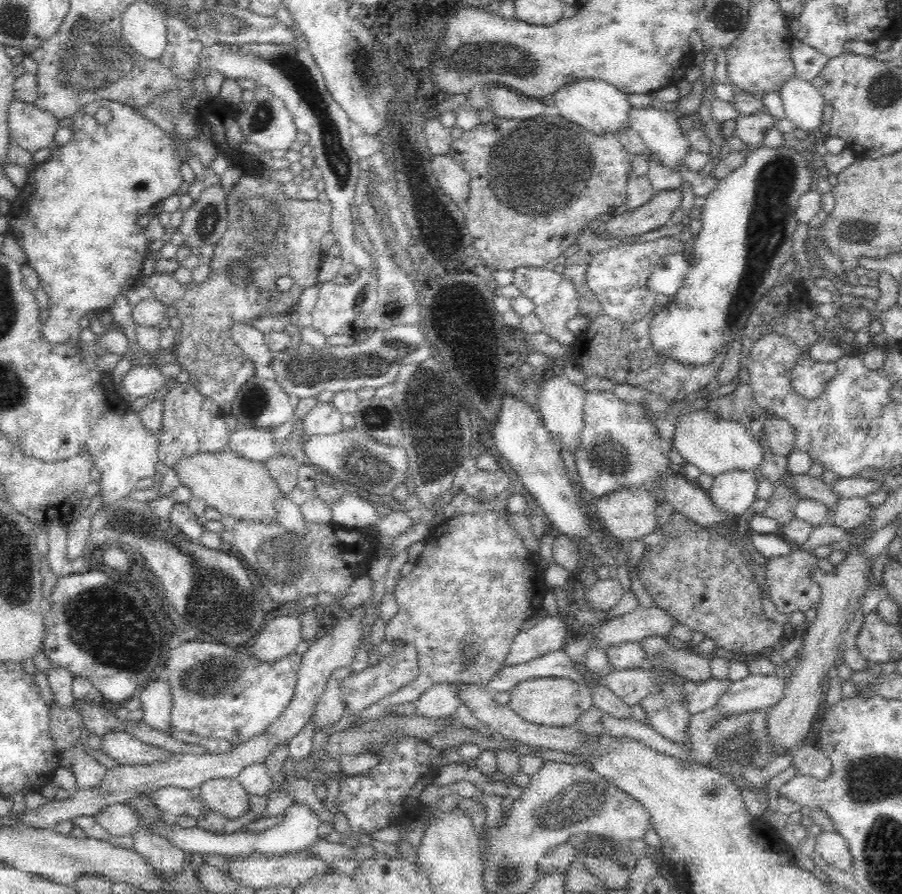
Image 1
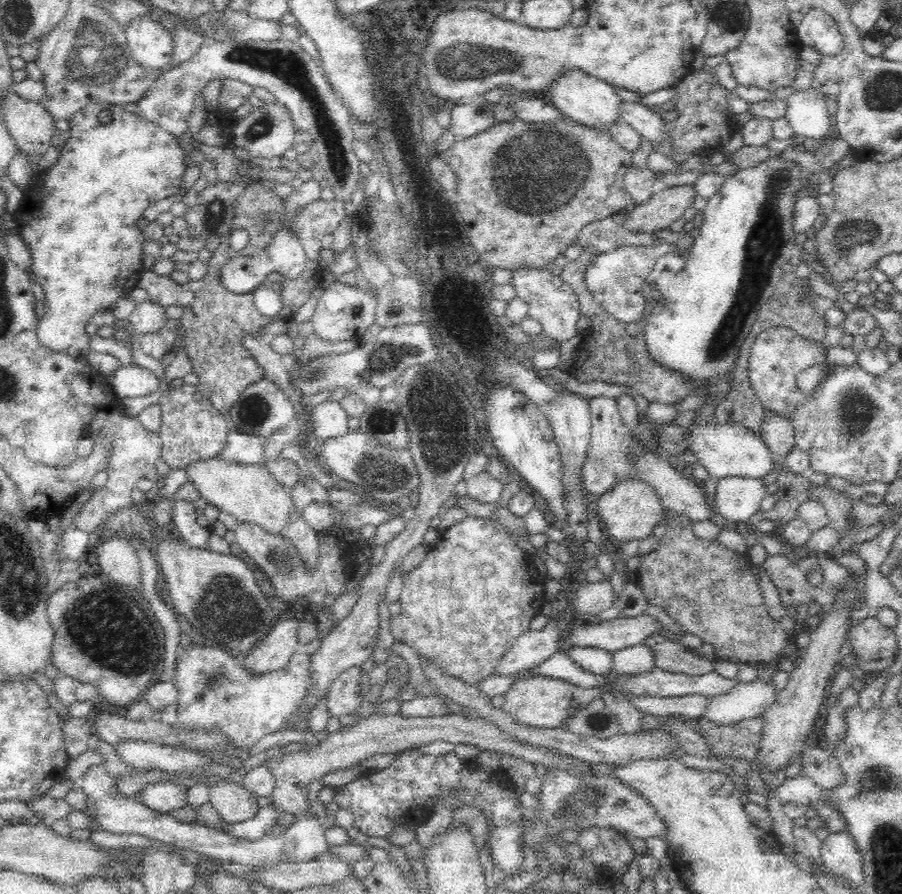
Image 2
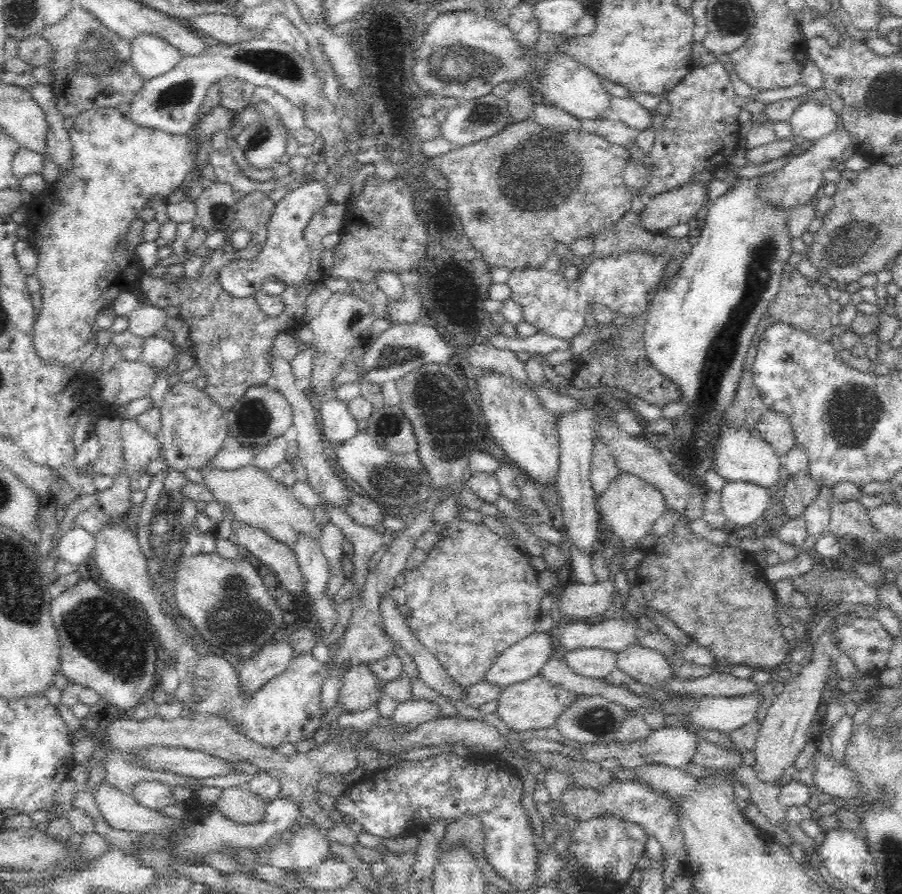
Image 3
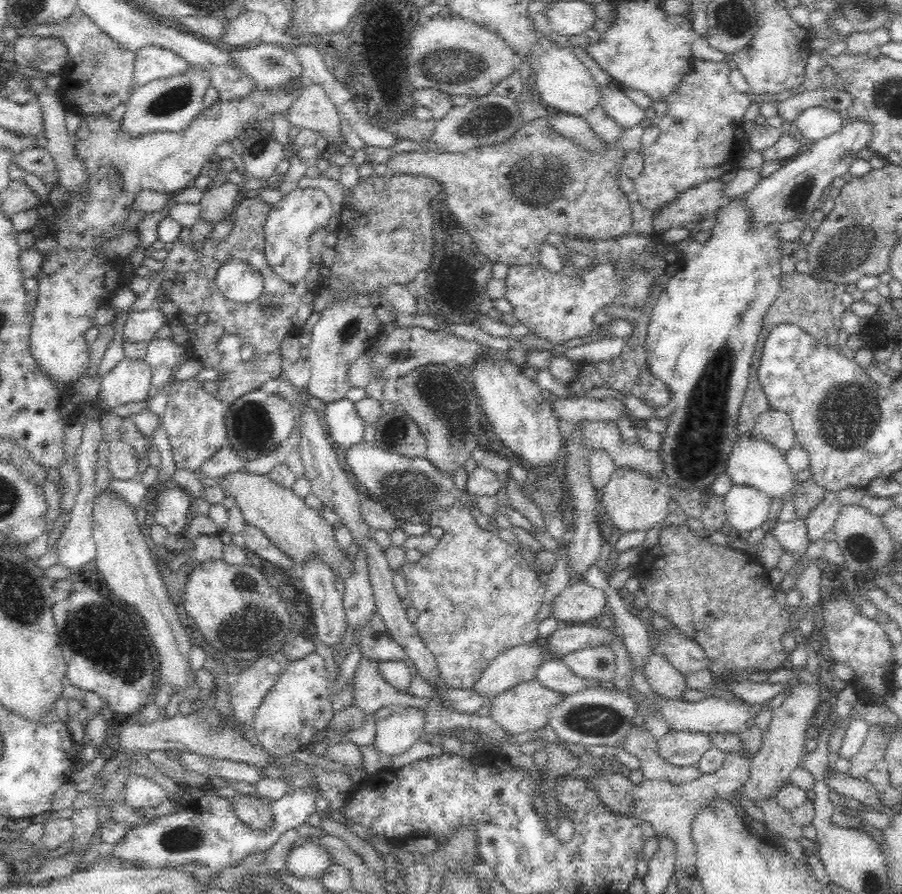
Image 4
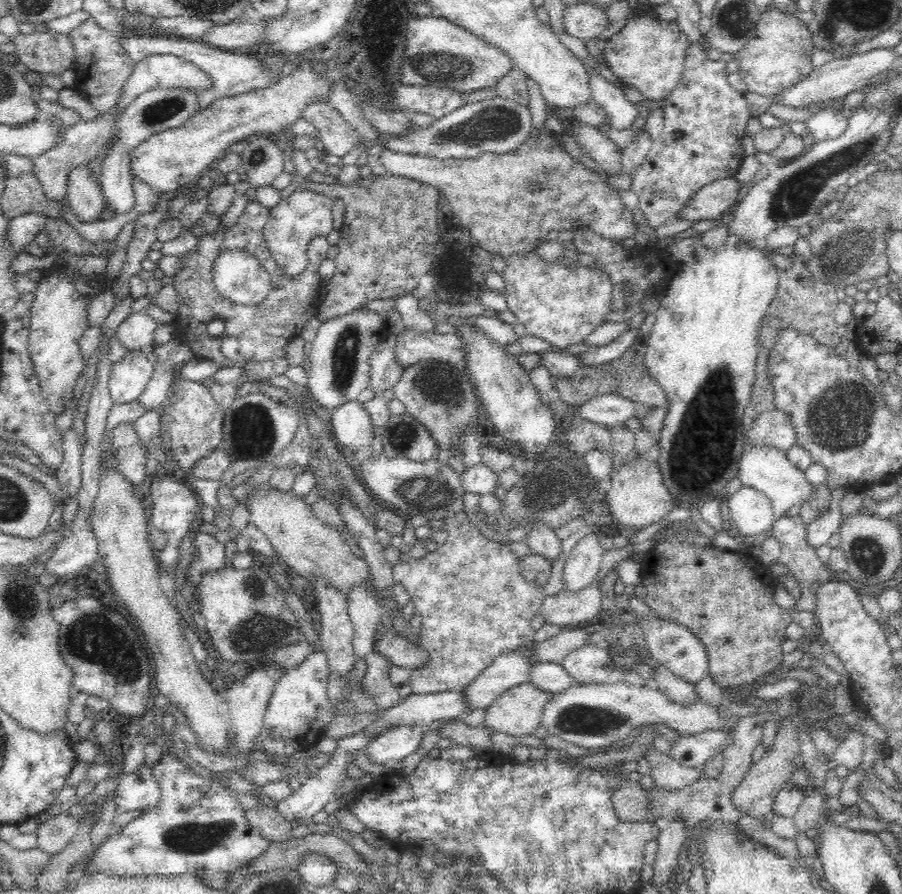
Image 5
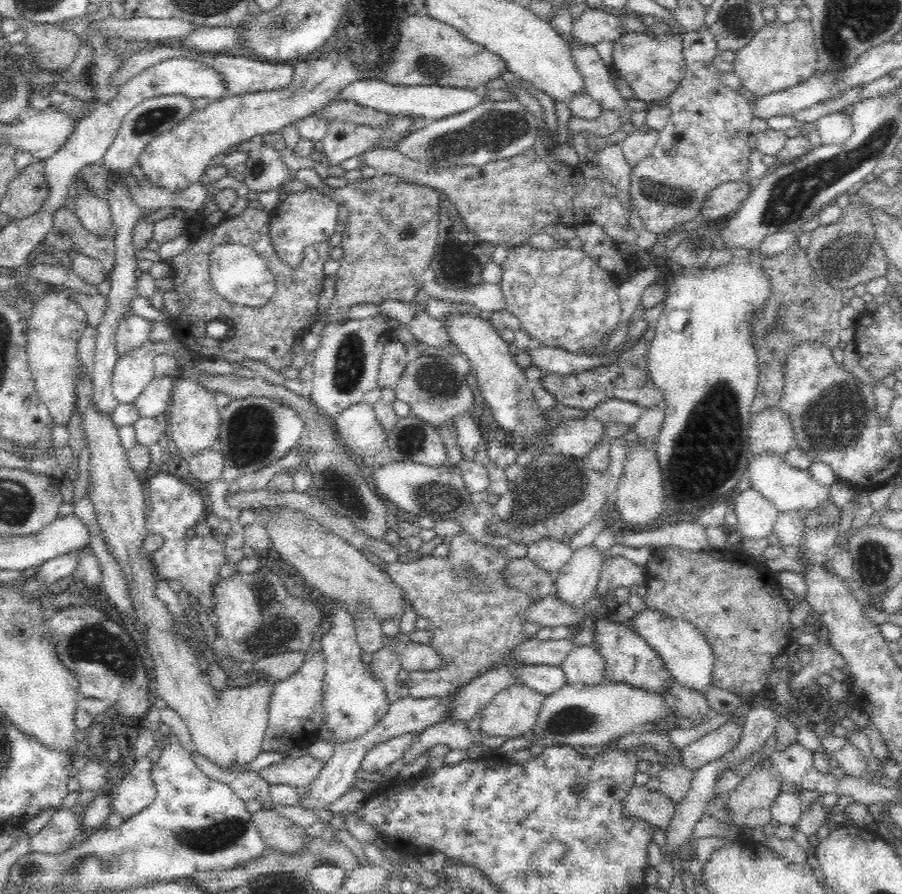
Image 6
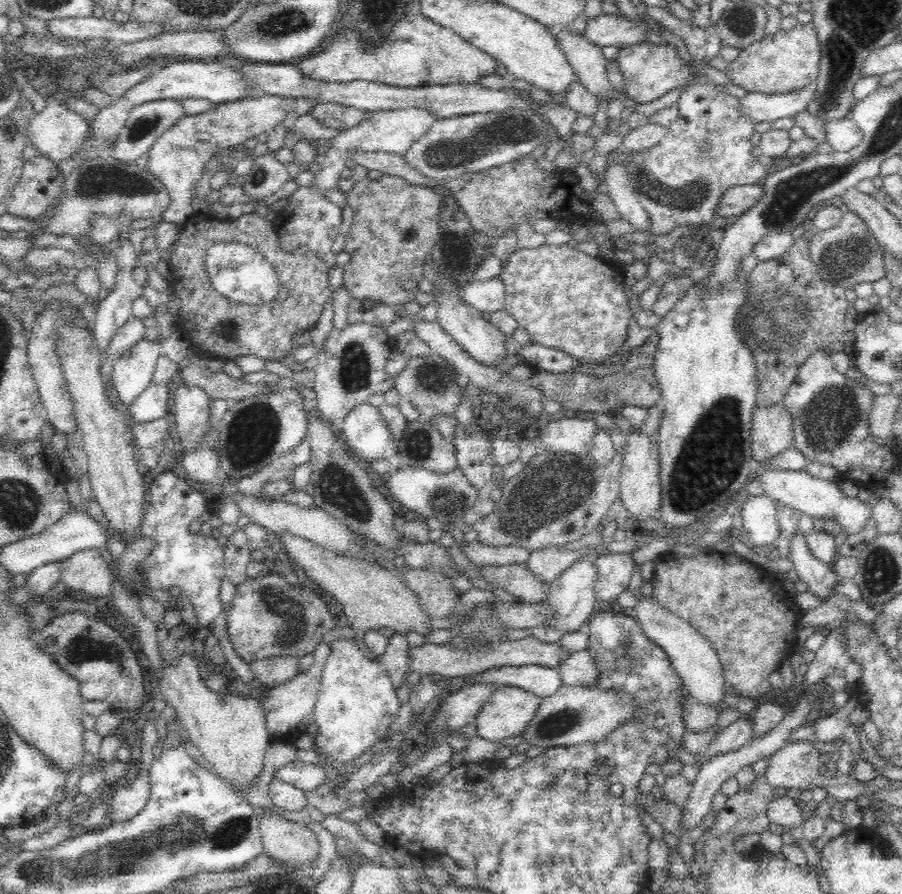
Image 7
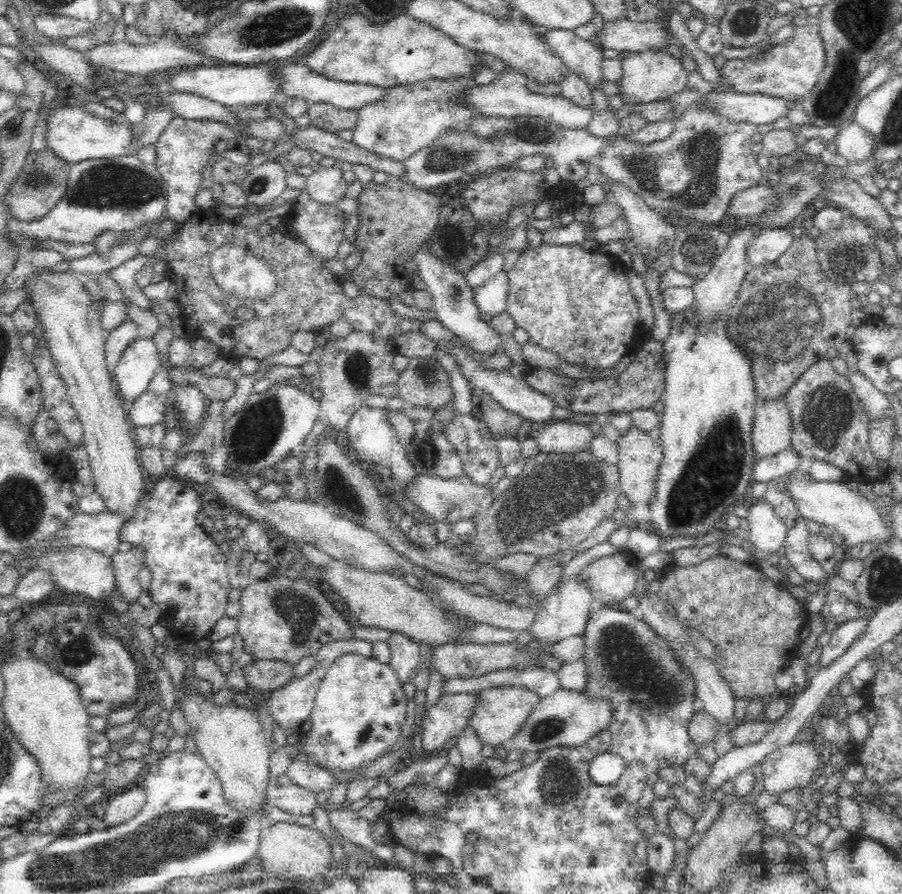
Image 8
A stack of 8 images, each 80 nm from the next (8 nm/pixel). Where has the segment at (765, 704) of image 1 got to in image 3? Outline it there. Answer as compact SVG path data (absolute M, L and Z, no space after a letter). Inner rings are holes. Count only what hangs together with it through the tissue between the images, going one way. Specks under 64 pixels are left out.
M752 692L746 696L705 697L688 715L690 723L700 729L728 733L756 721L756 715L764 702L764 692Z

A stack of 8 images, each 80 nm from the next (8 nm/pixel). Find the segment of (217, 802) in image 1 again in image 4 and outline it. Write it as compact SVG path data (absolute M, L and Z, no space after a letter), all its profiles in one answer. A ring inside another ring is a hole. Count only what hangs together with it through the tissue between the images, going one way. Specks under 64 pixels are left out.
M236 794L230 799L230 809L236 818L247 824L252 828L264 828L267 827L272 820L272 810L268 802L262 802L256 796L248 796L248 794Z

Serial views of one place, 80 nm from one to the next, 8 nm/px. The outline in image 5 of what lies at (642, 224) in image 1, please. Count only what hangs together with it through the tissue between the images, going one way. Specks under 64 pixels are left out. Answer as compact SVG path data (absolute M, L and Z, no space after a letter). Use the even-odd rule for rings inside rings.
M735 178L710 182L684 202L676 219L689 220L690 223L699 220L715 221L732 212L741 195L743 192Z

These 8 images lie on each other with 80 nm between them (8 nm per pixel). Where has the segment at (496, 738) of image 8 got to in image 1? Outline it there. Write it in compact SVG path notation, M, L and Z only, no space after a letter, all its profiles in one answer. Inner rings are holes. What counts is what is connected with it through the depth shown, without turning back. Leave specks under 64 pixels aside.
M541 677L526 680L511 691L511 700L507 706L526 722L552 727L571 726L593 708L592 693L588 691L585 684L579 684L568 677Z

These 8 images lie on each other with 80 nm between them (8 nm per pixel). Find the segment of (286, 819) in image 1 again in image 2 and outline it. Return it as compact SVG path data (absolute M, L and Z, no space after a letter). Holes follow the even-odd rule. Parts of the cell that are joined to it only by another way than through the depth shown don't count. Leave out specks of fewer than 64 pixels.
M103 764L90 766L86 770L86 774L82 776L79 788L82 788L88 796L96 800L97 808L94 818L106 832L146 836L146 838L170 844L170 846L180 848L180 850L190 850L196 854L212 856L216 862L252 865L284 861L306 862L328 852L329 846L325 841L325 830L322 829L321 818L314 815L296 814L292 824L276 827L264 836L250 840L234 837L216 828L211 829L206 825L198 825L196 822L178 821L172 816L148 809L138 798L126 799L118 795L113 788L113 778L108 775Z

